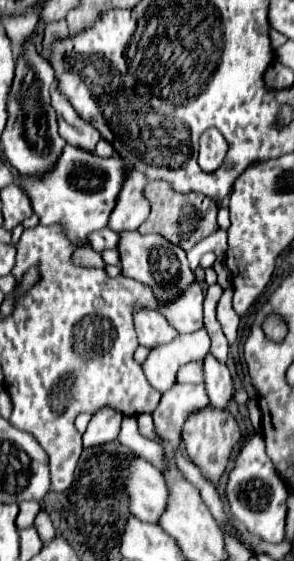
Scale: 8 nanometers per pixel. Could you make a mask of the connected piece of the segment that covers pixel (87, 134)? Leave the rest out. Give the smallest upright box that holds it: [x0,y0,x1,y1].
[50,87,100,153]

